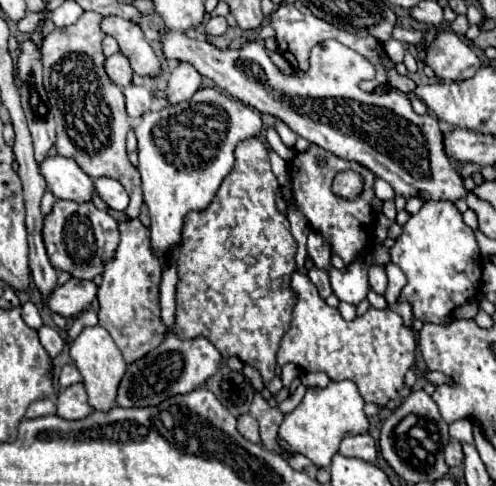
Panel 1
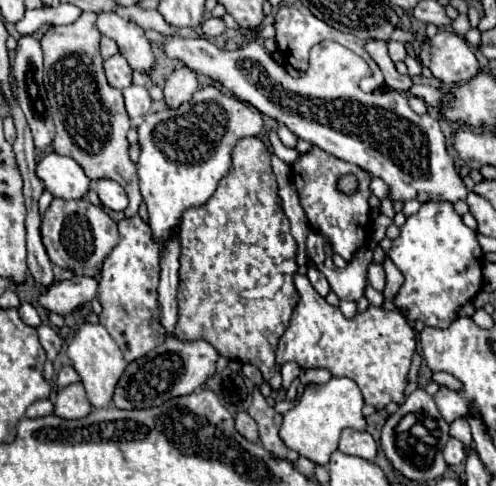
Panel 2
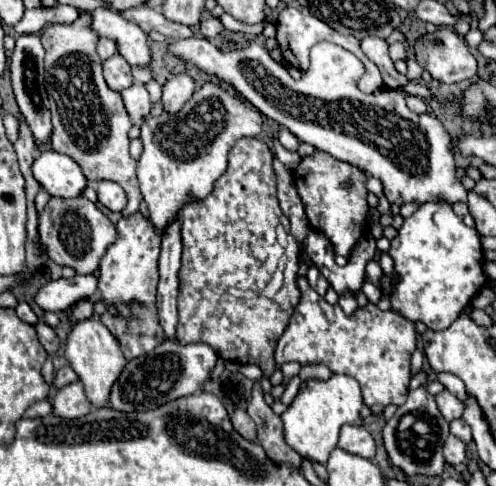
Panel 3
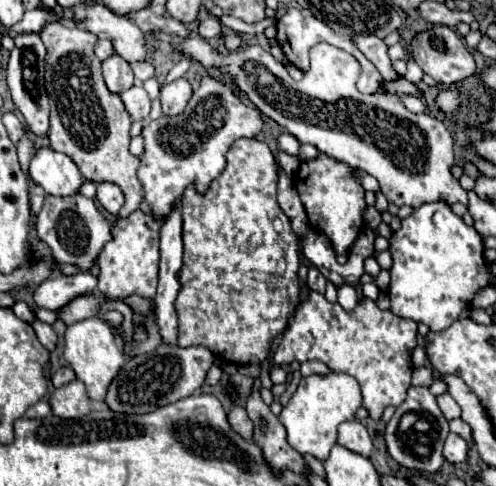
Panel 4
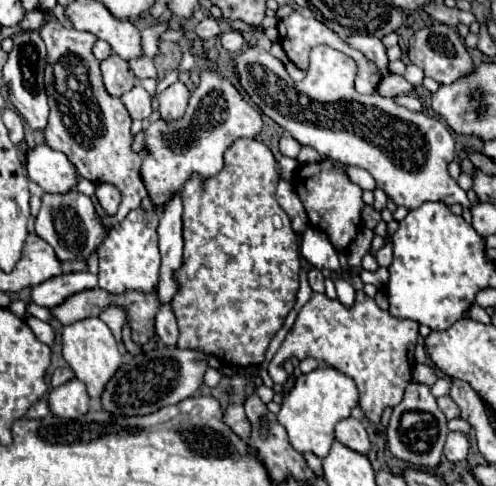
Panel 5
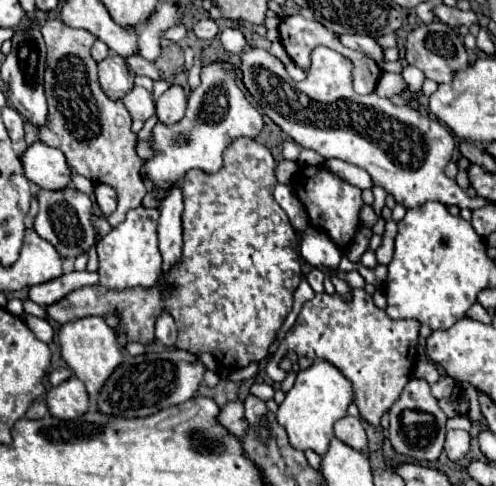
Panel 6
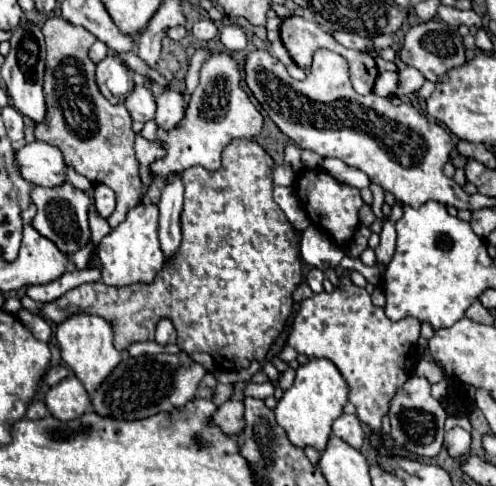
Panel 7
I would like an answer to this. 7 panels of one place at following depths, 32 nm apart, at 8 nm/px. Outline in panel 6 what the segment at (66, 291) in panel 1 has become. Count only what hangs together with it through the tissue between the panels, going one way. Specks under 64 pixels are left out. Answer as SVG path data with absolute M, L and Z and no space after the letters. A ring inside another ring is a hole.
M68 272L62 274L54 280L48 280L44 284L32 286L30 288L30 300L34 300L40 306L52 306L56 302L60 302L66 294L84 288L84 286L94 286L98 284L98 274L96 272Z

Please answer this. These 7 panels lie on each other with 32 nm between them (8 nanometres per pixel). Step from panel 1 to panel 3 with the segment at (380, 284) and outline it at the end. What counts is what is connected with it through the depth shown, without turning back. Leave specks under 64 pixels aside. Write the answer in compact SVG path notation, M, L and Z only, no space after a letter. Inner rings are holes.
M370 260L368 262L368 266L366 266L366 276L368 276L368 280L376 286L376 288L380 288L380 278L382 278L382 268L380 268L380 264L378 262L374 262L374 260Z

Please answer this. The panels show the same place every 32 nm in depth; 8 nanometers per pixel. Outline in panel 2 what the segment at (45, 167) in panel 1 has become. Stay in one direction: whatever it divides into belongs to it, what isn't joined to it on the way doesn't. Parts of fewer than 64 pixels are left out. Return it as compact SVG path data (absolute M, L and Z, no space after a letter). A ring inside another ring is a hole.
M56 152L44 154L38 160L36 174L44 180L46 190L50 190L52 196L56 196L56 198L82 200L88 196L90 178L68 156L60 156Z

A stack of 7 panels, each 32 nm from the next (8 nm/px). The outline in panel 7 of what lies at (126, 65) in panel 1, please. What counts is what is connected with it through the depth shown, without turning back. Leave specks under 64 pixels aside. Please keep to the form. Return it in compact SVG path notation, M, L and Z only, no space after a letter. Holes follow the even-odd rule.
M106 56L98 66L96 66L96 82L100 92L112 102L124 102L124 96L132 92L134 80L130 68L122 62L120 56Z

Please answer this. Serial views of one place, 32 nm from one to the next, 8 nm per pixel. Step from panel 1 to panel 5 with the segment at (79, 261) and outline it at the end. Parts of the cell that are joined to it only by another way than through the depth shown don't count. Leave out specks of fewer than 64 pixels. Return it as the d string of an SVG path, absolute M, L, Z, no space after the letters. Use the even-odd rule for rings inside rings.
M80 192L68 194L44 194L40 214L36 216L36 234L54 248L54 254L60 262L88 262L90 254L106 240L108 230L102 224L102 218L96 214L92 200Z

